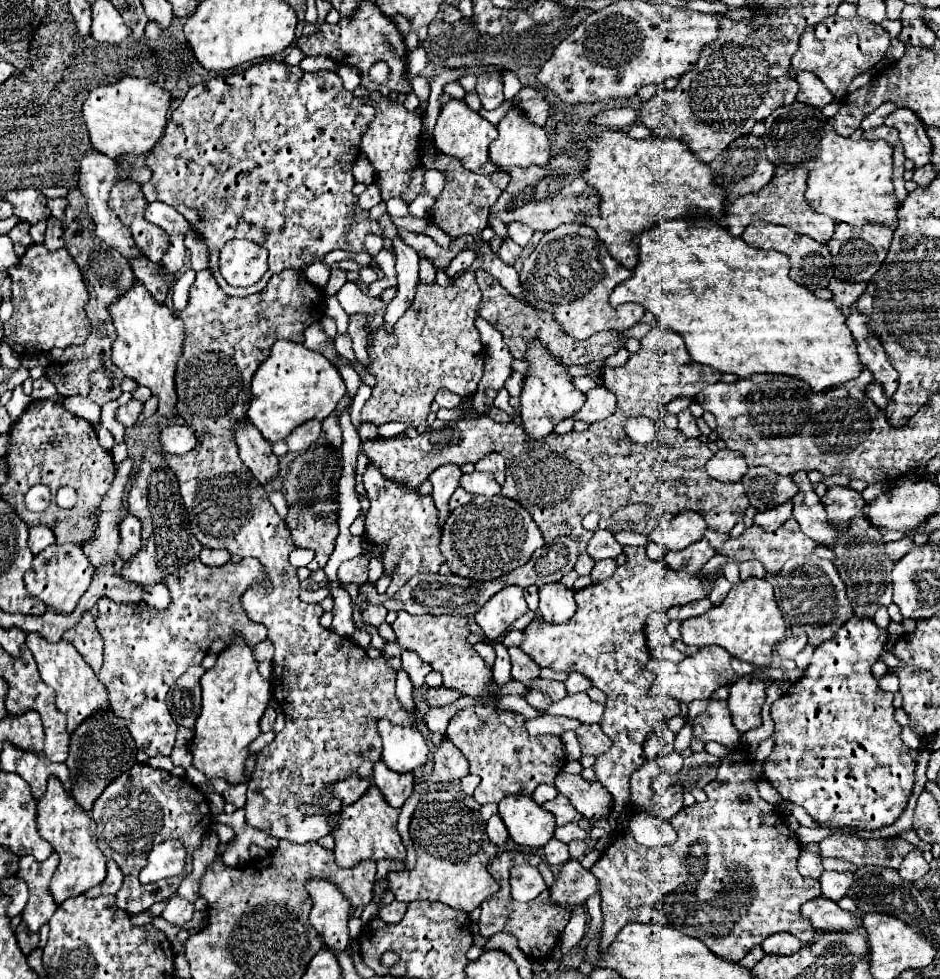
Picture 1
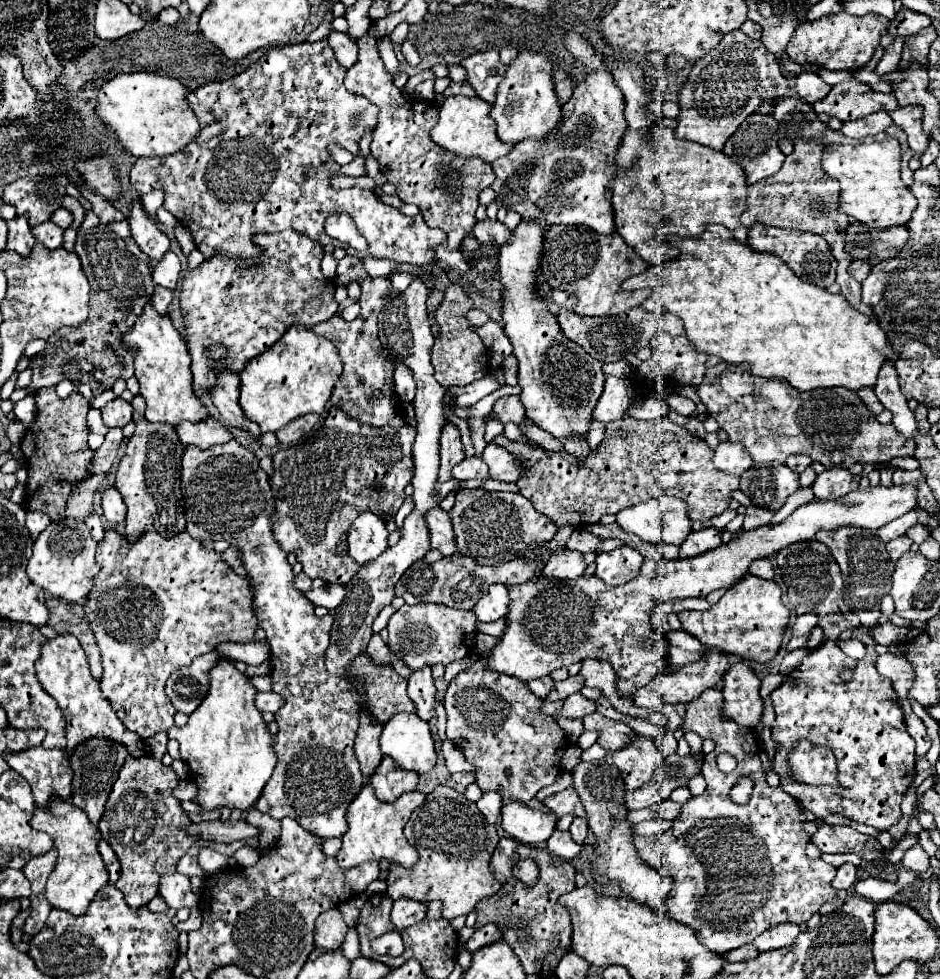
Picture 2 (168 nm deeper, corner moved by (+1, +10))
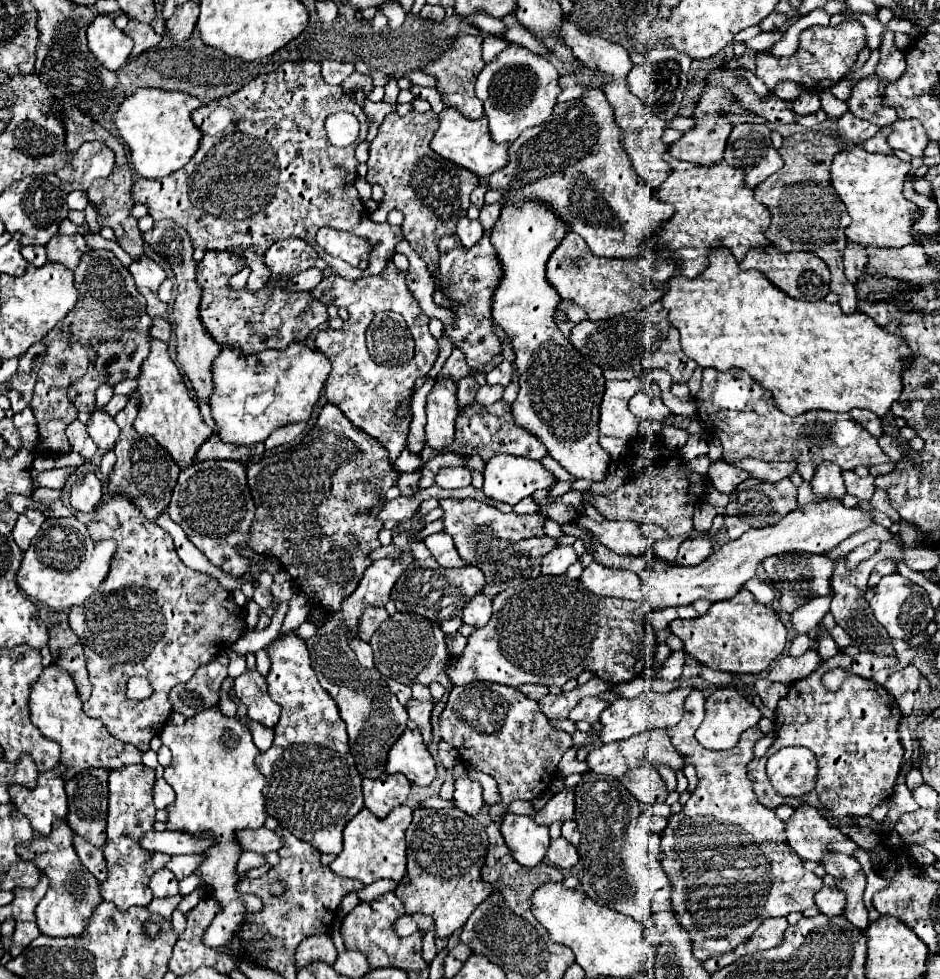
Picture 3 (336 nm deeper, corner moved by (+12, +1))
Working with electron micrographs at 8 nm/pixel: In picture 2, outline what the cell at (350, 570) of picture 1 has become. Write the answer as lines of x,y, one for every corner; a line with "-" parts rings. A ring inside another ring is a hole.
371,511
361,513
349,527
347,543
349,543
349,555
359,563
365,565
373,557
381,555
389,543
387,543
387,529
385,521
381,517
373,515

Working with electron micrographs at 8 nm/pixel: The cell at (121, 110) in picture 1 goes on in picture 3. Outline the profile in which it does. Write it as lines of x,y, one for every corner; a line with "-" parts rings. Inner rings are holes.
142,88
126,96
116,112
112,124
120,138
130,148
130,164
144,178
162,178
180,170
198,150
202,138
200,130
192,124
190,112
202,106
200,100
184,92
168,92
158,88

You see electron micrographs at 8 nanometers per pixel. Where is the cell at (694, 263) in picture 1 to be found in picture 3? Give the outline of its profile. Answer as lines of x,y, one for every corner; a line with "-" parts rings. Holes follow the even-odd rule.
727,248
712,250
708,260
710,260
710,264
696,278
686,278
686,276
670,278
666,282
668,284
668,290
662,296
662,306
668,312
672,326
676,326
678,332
680,332
680,344
682,344
684,354
690,356
692,360
696,360
698,366
702,366
702,368
712,366
712,368
722,370
722,372
726,372
730,368
742,368
742,370
746,370
754,380
760,382
760,386
764,386
766,390
772,392
778,408
782,412
786,412
786,414
792,414
792,416
794,414
808,412
812,408
832,410
832,412
850,412
852,408
866,408
866,410
872,410
878,416
884,416
890,410
890,406
900,398
900,392
902,392
900,370
902,370
902,364
908,362
908,358
910,358
910,350
908,350
906,342
902,342
900,336
894,336
894,334
888,334
888,332
880,330
878,324
874,324
872,318
866,316
866,314
862,314
862,312
856,312
852,316
846,316
846,314
842,314
842,310
840,310
838,304
828,304
824,300
820,300
820,302
804,302
804,300
794,300
788,294
782,294
782,290
770,286
770,280
766,276
758,274
758,270
748,270
748,272
740,270
738,268
738,262
734,260
733,254

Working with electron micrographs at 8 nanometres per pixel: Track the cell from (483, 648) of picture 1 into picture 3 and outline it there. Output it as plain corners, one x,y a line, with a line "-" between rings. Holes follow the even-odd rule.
474,682
450,690
440,716
440,736
458,750
462,762
470,762
498,782
502,800
488,806
488,816
494,822
508,812
510,802
534,800
536,794
542,794
552,782
558,760
572,746
572,736
556,730
540,712
538,702
522,696
518,688
490,682

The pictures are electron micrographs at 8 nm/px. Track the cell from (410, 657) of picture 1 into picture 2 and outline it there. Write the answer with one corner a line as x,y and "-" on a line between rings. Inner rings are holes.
419,669
413,671
413,675
407,679
409,683
409,697
417,707
417,715
425,721
429,721
433,717
433,709
435,709
435,683
431,677
431,669

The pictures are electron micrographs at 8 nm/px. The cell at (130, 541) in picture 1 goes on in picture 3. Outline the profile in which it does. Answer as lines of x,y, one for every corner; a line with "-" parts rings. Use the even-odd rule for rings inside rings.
88,472
84,478
72,488
70,504
74,510
80,512
94,512
94,506
102,502
102,482
96,478
96,474

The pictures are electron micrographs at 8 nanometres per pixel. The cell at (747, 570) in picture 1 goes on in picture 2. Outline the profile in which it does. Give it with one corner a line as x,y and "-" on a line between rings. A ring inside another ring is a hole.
761,559
761,561
755,561
751,567
749,567
749,573
751,575
757,575
761,579
773,579
775,573
773,573
773,565
769,559

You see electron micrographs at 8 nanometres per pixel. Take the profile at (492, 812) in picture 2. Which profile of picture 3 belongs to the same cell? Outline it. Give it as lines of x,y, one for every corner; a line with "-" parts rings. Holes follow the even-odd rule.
464,774
462,778
456,780
456,786
454,786
454,800
456,800
456,806
470,814
470,816
478,816
484,808
484,796
482,796
482,786
478,782
472,782
468,780
468,776

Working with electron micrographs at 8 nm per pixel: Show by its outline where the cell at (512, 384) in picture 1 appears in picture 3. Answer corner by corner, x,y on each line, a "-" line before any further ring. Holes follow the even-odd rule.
502,362
500,366
496,366
488,376
486,376
488,384
500,384
500,386
508,386
512,382
512,364
510,362

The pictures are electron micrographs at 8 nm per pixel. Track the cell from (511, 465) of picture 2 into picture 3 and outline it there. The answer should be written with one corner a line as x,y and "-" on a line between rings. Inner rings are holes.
498,454
484,466
482,492
488,498
496,498
508,504
516,504
536,490
554,484
554,474
548,472
538,460
524,456

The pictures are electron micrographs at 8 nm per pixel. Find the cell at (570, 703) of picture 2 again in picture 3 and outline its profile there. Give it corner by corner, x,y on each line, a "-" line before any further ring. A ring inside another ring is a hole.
596,696
582,698
582,700
572,708
572,712
568,714
568,718
570,718
572,722
584,720
584,722
588,722
588,724
594,724
594,722
598,722
600,712
602,712
606,706
608,706
608,702
604,702
604,700
596,698

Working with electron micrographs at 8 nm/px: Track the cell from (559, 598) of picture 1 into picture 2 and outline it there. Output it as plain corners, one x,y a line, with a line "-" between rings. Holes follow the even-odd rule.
563,549
559,553
553,553
553,557
543,567
543,577
555,577
555,579
577,579
585,573
585,559
579,551

